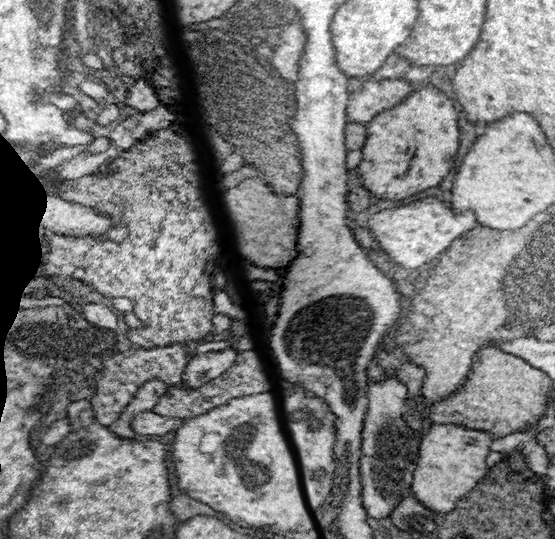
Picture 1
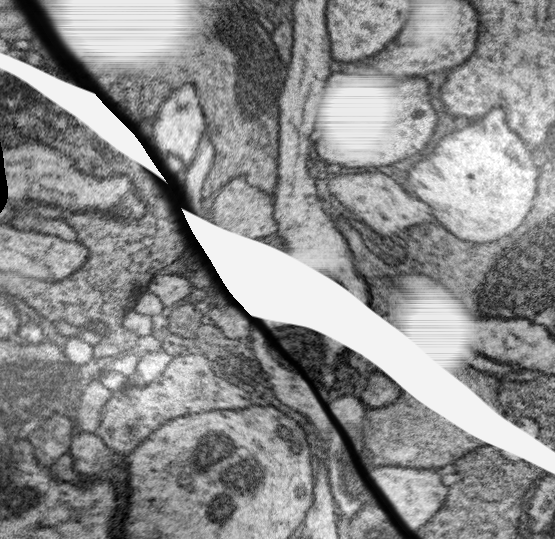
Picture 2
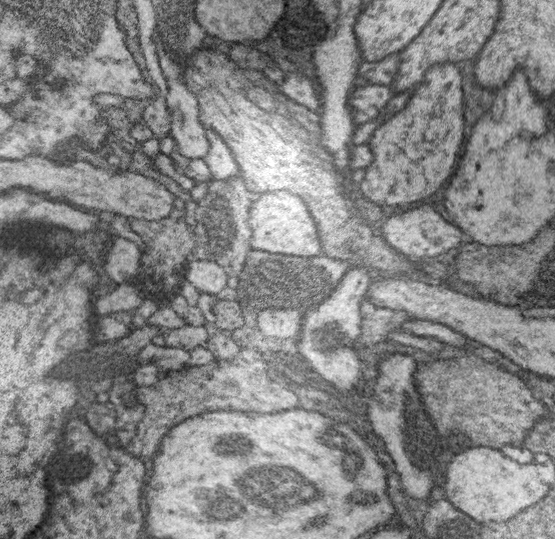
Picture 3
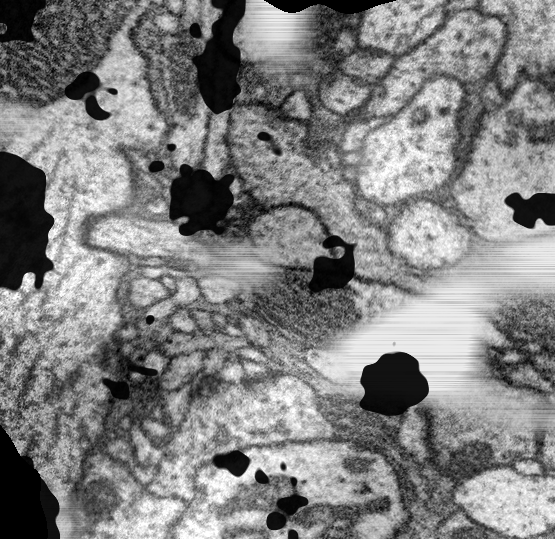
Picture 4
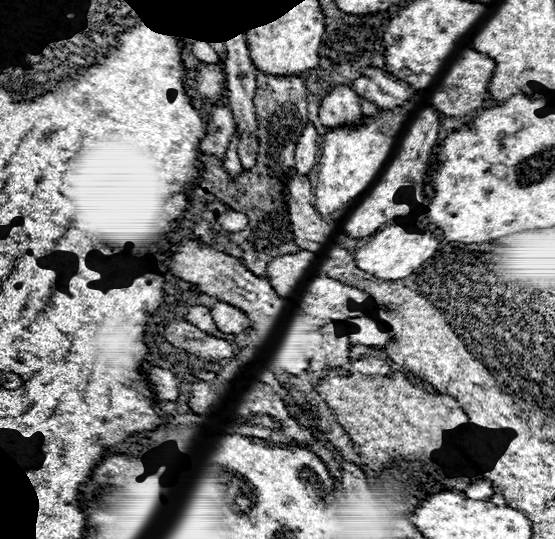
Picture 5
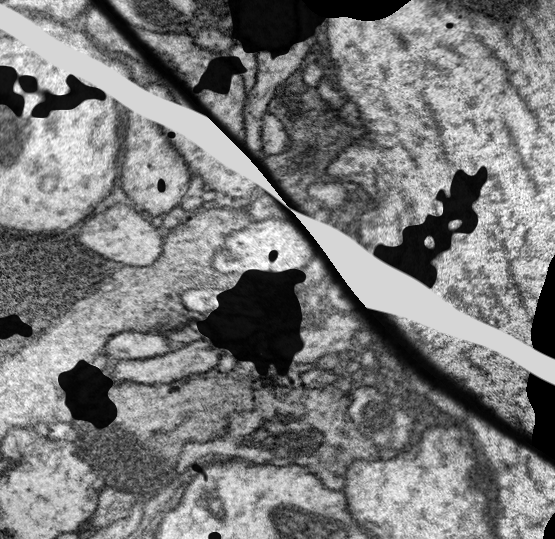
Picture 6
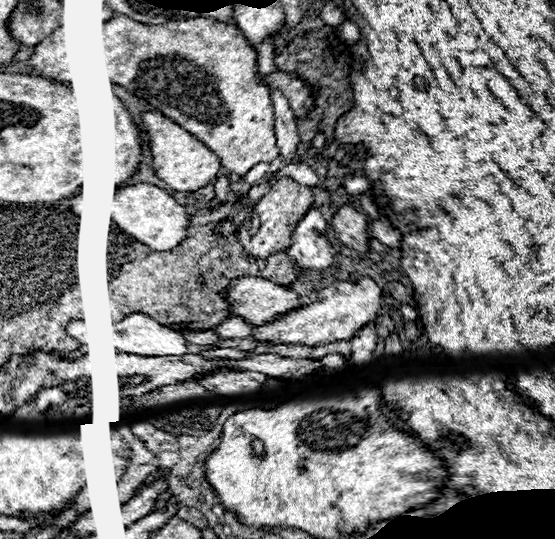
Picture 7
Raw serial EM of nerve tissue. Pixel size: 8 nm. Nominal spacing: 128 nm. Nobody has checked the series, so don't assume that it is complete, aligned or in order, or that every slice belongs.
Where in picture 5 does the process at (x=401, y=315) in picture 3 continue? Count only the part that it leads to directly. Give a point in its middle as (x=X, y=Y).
(x=330, y=346)

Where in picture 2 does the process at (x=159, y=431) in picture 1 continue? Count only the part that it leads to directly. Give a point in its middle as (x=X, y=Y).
(x=92, y=458)

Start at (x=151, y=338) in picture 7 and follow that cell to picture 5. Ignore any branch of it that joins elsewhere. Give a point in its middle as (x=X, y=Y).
(x=365, y=366)

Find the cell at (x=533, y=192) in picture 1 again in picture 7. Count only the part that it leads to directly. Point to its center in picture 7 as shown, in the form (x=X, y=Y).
(x=12, y=137)

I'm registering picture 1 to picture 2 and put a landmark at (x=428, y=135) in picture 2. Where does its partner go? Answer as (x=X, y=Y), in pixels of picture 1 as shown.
(x=456, y=134)

